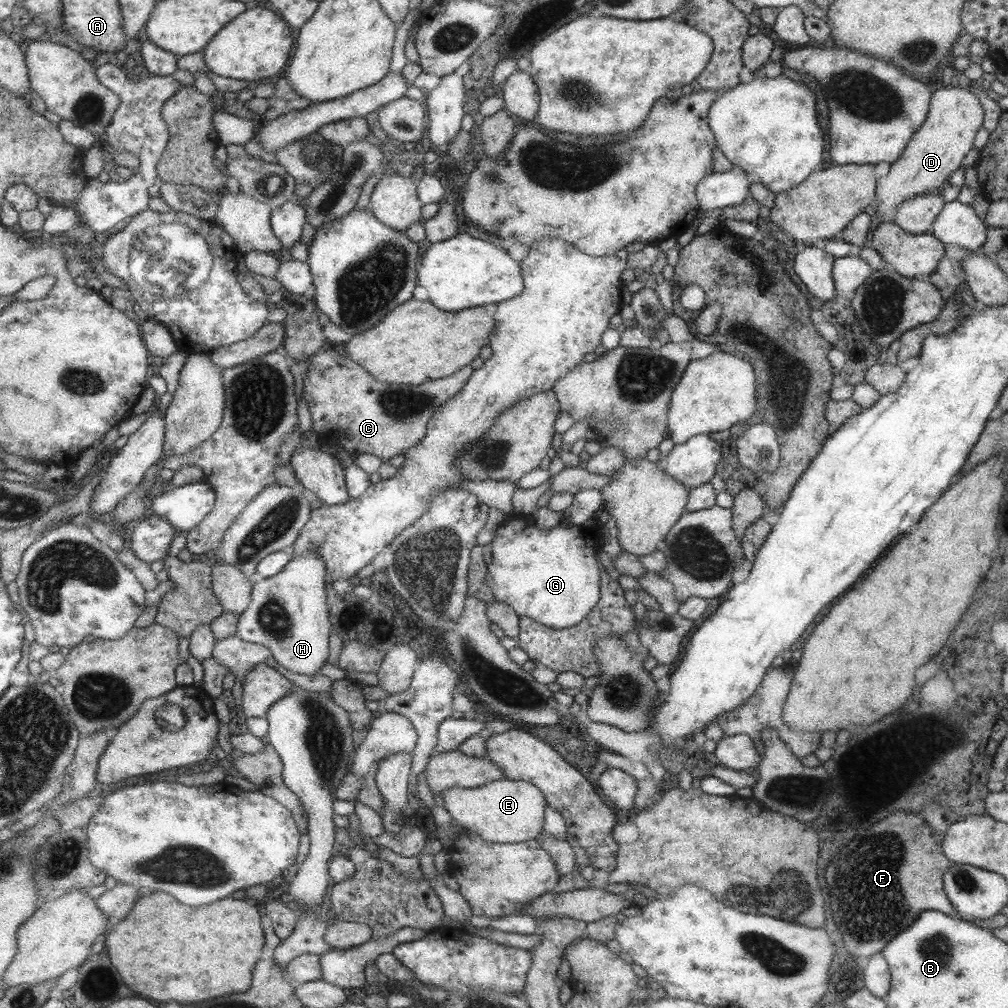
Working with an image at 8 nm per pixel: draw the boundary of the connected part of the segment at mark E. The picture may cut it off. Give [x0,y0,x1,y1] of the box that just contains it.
[442,779,548,843]

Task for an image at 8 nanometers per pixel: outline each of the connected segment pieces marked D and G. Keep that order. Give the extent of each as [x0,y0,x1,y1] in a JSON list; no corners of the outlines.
[[874,79,984,221],[488,515,599,628]]

